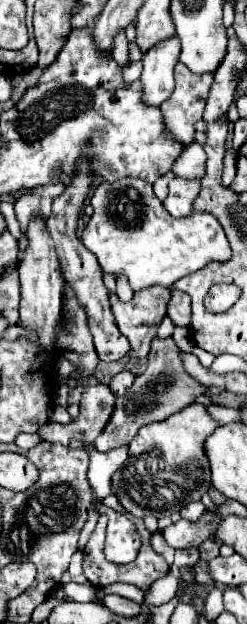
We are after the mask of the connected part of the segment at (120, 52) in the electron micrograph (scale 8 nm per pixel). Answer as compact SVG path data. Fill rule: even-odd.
M124 33L116 37L116 47L114 47L112 57L114 57L114 61L118 61L118 65L122 65L122 67L126 67L126 65L130 63L130 57L128 57L128 39L126 39Z

